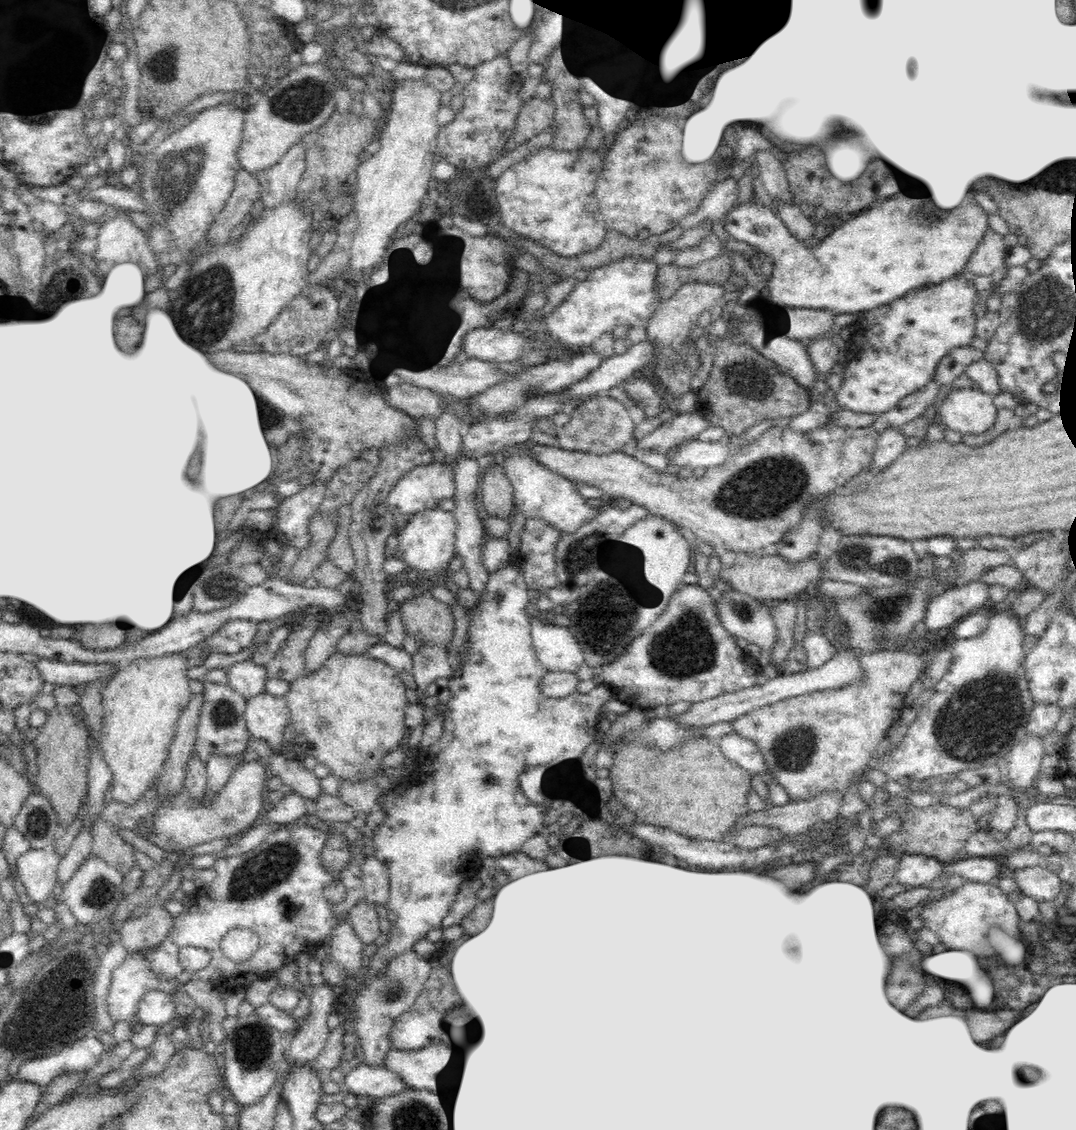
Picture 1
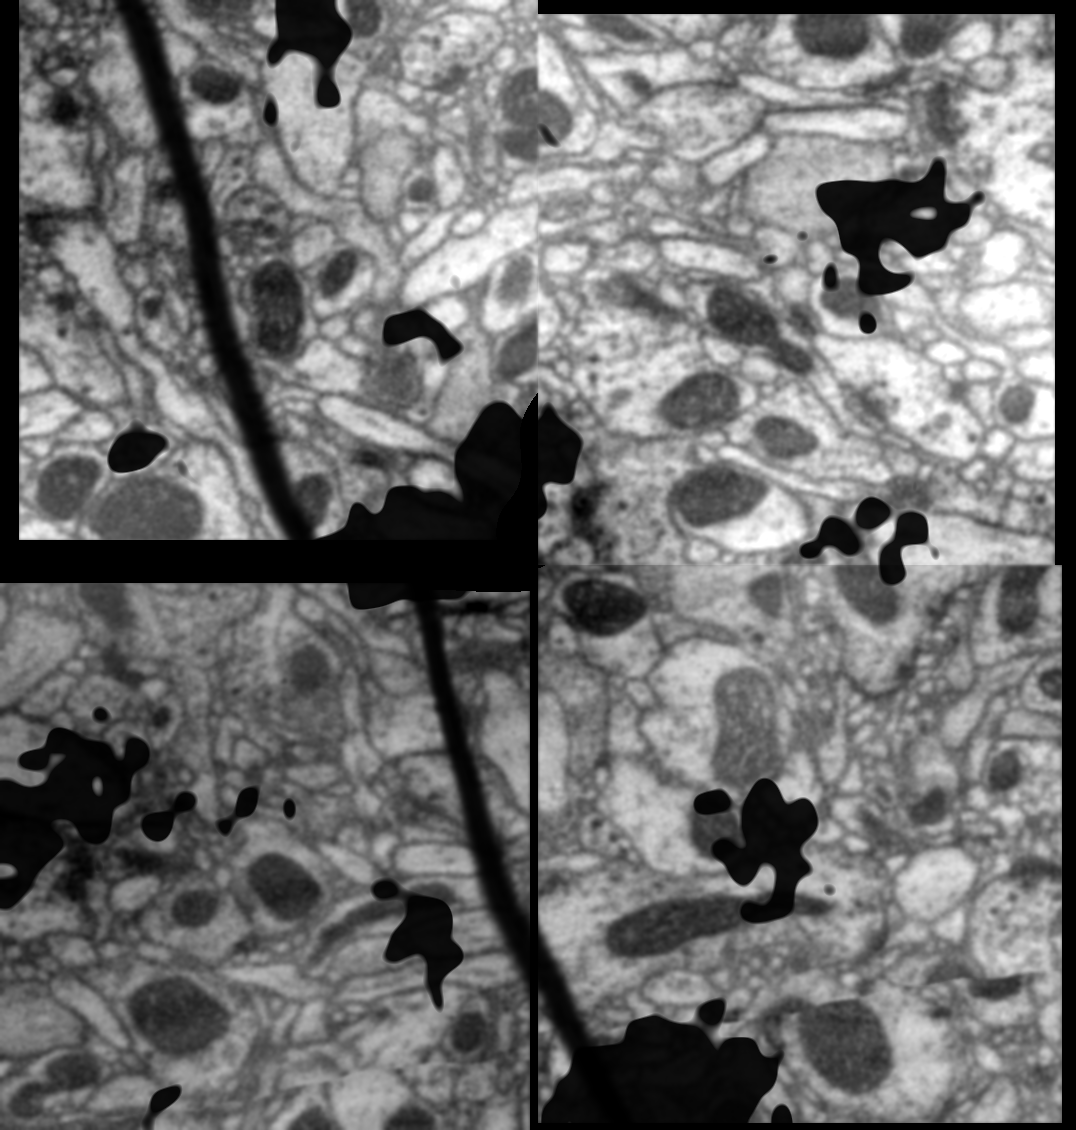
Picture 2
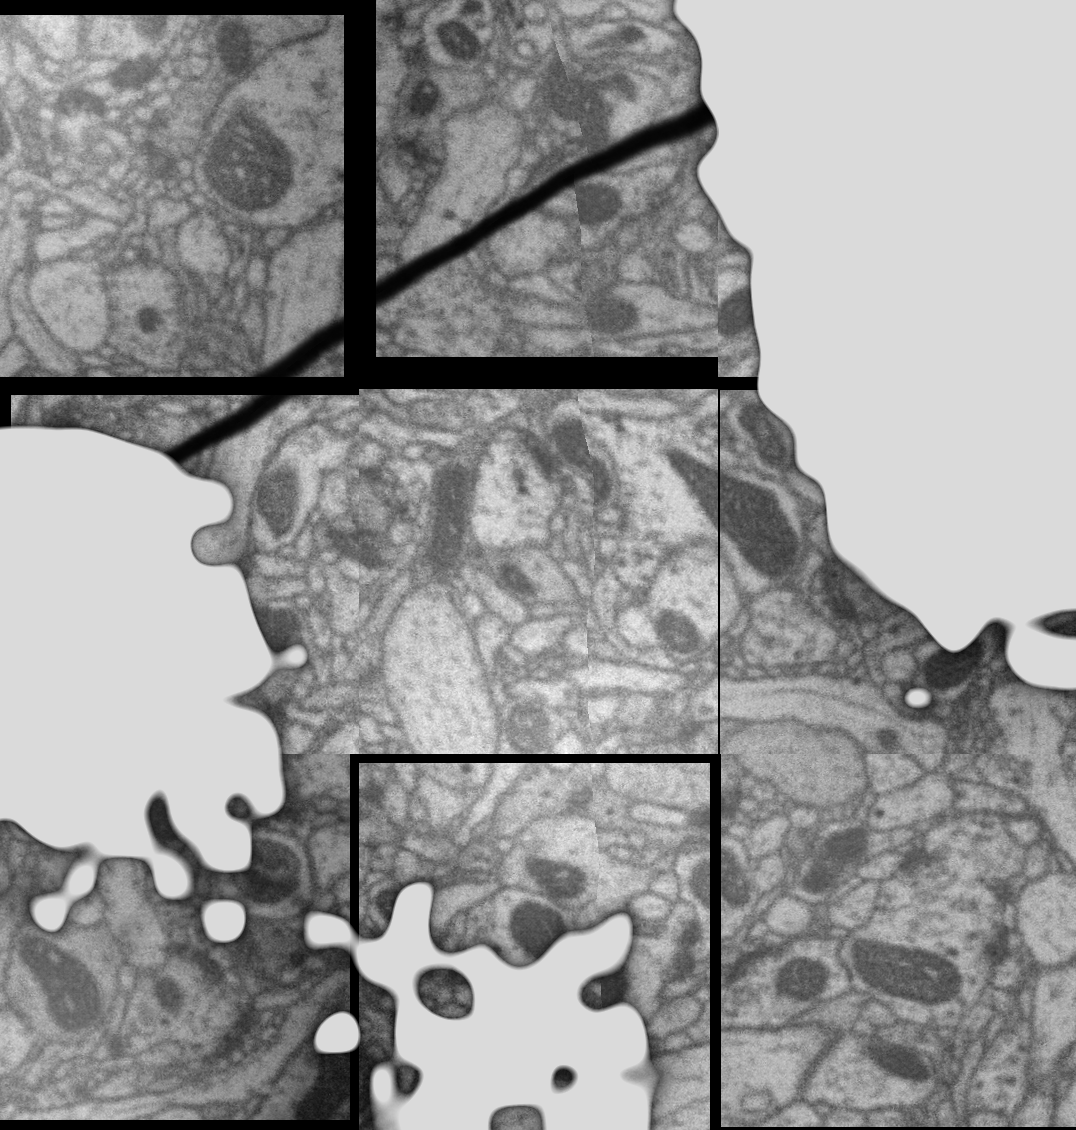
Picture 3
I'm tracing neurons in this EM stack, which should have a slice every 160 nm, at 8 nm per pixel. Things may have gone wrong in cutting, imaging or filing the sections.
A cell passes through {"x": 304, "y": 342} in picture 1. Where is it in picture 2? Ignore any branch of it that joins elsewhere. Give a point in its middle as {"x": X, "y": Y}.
{"x": 595, "y": 834}

